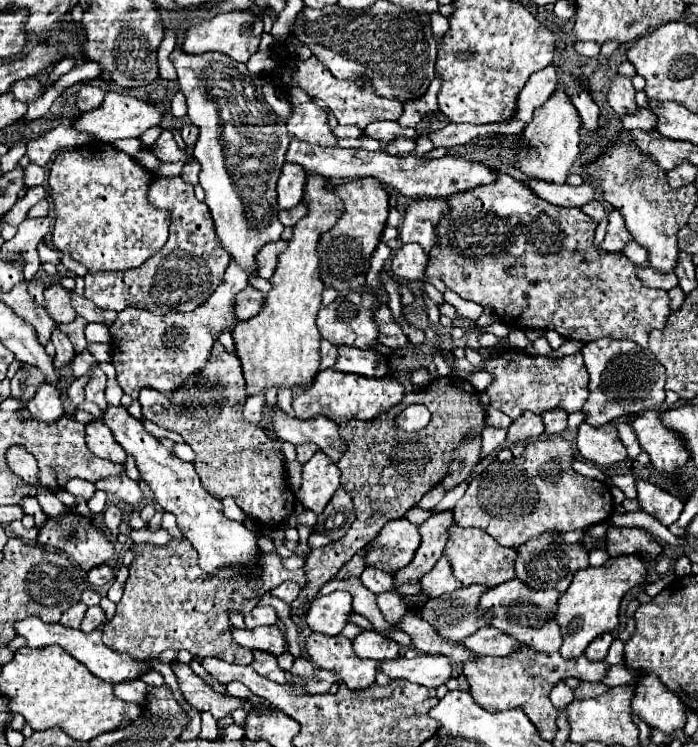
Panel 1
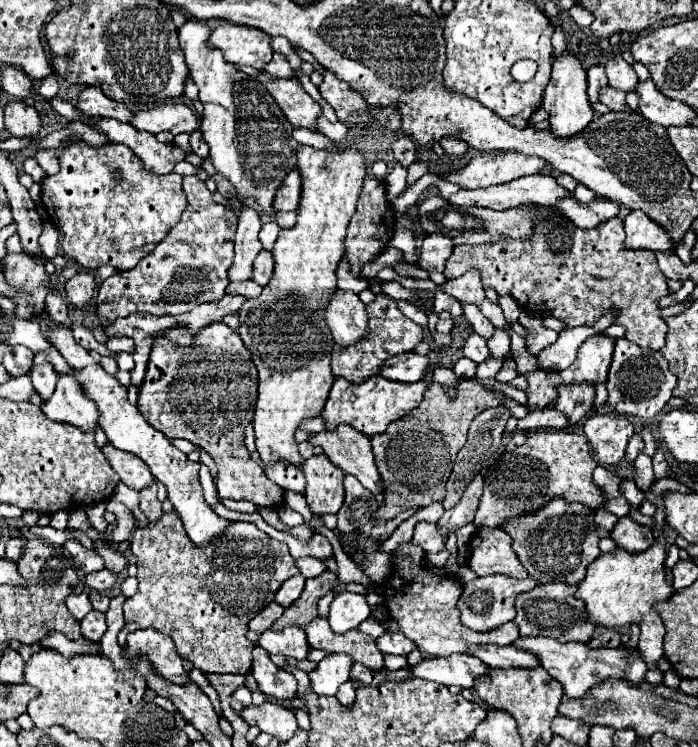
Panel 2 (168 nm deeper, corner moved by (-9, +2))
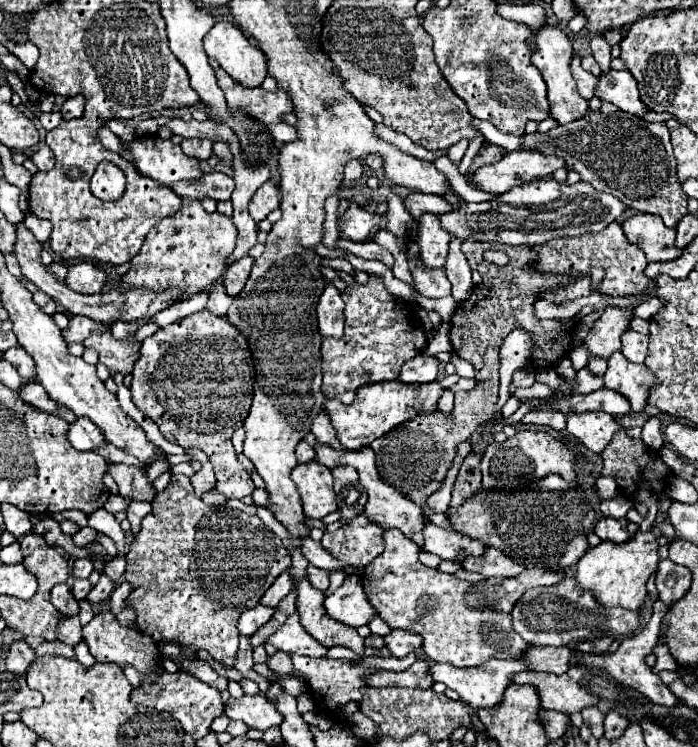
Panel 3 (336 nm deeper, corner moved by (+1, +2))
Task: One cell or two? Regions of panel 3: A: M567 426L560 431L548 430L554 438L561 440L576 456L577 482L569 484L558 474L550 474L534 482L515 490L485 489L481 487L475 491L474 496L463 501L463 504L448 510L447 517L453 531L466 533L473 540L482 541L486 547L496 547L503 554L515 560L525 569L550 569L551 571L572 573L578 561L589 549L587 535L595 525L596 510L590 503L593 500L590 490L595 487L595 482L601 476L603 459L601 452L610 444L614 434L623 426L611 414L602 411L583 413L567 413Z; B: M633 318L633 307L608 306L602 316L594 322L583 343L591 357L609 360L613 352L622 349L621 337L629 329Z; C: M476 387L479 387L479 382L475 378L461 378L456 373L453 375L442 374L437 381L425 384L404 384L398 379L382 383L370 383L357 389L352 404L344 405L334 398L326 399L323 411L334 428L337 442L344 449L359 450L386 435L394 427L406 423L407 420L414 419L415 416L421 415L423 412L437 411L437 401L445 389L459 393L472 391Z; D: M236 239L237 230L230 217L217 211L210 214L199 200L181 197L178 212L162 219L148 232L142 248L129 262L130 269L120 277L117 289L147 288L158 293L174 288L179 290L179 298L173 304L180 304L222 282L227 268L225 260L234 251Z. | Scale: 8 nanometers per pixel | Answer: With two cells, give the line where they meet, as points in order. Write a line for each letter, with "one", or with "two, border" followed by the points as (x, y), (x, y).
A: two, border (564, 429), (575, 436), (589, 450), (600, 454)
B: one
C: one
D: one

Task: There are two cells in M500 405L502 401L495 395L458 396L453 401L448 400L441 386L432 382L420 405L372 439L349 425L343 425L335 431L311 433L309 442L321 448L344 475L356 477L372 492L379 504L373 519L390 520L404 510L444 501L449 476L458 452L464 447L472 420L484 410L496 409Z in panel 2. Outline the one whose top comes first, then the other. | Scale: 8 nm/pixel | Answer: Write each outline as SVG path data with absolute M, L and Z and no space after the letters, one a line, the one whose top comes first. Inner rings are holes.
M438 383L429 384L420 405L371 439L376 466L384 483L385 499L373 519L390 520L404 510L444 501L449 476L458 452L464 447L472 420L484 410L500 405L502 401L495 395L458 396L451 401Z
M343 425L335 428L335 431L327 430L326 432L318 434L311 433L309 442L321 448L330 462L344 471L344 475L356 477L357 480L376 497L379 506L384 505L384 483L381 480L380 472L376 466L375 456L371 446L371 438L369 436L361 435L361 432L349 427L349 425Z

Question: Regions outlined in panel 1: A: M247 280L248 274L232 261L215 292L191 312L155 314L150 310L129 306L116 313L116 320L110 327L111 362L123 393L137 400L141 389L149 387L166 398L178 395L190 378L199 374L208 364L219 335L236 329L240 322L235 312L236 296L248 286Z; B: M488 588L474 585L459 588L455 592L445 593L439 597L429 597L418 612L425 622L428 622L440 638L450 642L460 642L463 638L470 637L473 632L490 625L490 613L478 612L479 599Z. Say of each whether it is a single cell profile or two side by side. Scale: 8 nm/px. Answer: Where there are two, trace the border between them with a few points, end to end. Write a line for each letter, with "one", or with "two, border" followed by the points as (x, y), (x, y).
A: one
B: one

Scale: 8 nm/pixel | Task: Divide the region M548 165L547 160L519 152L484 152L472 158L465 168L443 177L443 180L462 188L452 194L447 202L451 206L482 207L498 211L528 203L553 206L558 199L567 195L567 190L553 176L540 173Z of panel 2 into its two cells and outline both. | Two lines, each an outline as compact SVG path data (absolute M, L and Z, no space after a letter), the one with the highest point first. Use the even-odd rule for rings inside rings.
M484 152L472 158L465 168L445 175L443 180L465 189L483 189L507 184L521 176L541 174L548 165L547 160L519 152Z
M535 174L528 176L521 176L517 180L512 180L507 184L499 184L489 188L483 189L465 189L452 194L447 199L447 202L451 206L457 207L482 207L490 208L491 210L505 210L508 208L516 208L521 204L535 204L541 206L553 206L553 203L558 199L567 195L565 190L553 176L547 176L546 174Z

